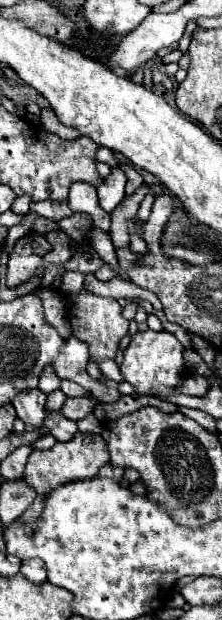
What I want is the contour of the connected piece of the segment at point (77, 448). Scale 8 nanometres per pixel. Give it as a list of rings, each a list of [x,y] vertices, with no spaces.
[[[79,431],[71,441],[67,441],[67,443],[59,443],[59,441],[57,441],[51,449],[45,449],[45,451],[35,449],[35,451],[29,455],[29,461],[27,461],[23,479],[25,479],[25,483],[27,483],[31,489],[35,489],[37,497],[35,497],[35,501],[31,503],[31,507],[19,517],[19,521],[25,523],[25,525],[33,525],[33,523],[41,517],[41,513],[43,513],[43,509],[45,509],[45,499],[47,499],[47,495],[49,495],[53,489],[57,489],[57,487],[61,487],[61,485],[67,485],[67,483],[71,483],[71,481],[91,479],[91,477],[95,477],[97,471],[99,471],[103,465],[107,465],[107,463],[109,463],[109,453],[107,453],[107,445],[105,445],[103,437],[101,437],[101,435],[81,433],[81,431]]]

